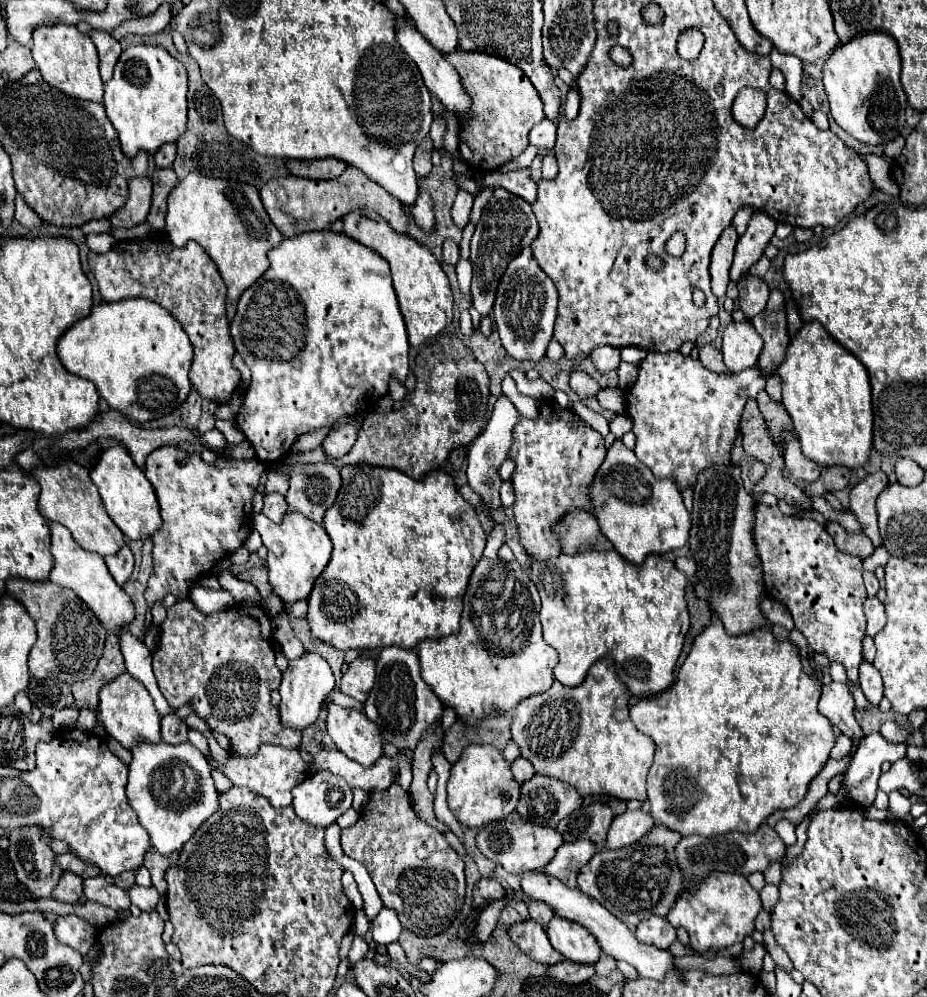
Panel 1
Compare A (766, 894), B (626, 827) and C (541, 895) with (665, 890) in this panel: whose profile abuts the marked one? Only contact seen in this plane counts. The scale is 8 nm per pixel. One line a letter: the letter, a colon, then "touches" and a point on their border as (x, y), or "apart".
A: apart
B: touches (628, 844)
C: touches (605, 908)

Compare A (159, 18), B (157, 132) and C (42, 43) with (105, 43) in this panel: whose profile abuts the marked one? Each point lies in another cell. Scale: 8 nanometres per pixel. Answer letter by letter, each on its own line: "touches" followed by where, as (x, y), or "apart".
A: touches (113, 36)
B: touches (114, 66)
C: touches (98, 57)

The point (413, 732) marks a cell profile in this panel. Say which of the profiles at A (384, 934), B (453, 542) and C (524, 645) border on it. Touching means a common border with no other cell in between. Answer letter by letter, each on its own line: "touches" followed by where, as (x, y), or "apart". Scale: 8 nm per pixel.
A: apart
B: touches (398, 646)
C: touches (426, 681)

